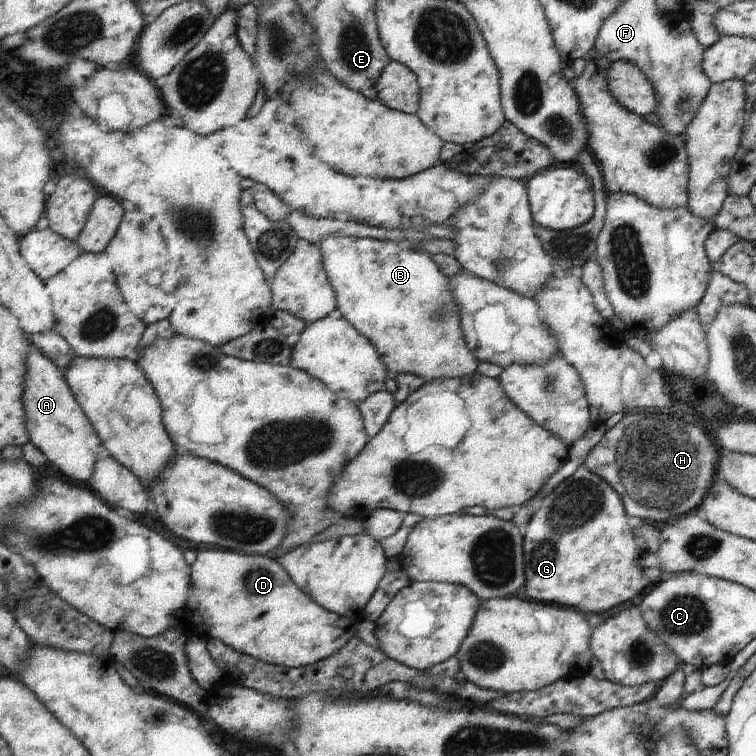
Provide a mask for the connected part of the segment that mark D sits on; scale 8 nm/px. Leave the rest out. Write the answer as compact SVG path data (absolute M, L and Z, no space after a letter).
M227 549L202 550L196 556L191 572L194 586L187 608L193 615L196 628L201 630L206 639L220 640L237 652L256 658L258 661L282 667L311 666L329 658L351 639L357 637L358 623L318 606L294 585L290 576L274 558Z

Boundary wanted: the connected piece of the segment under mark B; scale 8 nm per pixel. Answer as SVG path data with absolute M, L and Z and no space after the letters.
M327 235L324 239L319 241L319 250L324 271L327 273L329 284L335 293L337 314L343 317L347 322L350 322L350 325L354 326L354 329L358 330L359 334L362 334L374 344L382 363L391 374L409 373L422 377L425 382L429 382L440 378L454 379L464 376L469 377L477 371L478 362L466 347L459 324L460 315L456 301L453 300L453 295L450 293L447 278L440 273L440 270L438 270L436 264L432 261L432 258L428 256L428 253L412 250L412 248L408 248L405 244L401 245L393 241L333 235Z

